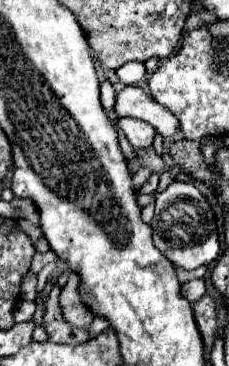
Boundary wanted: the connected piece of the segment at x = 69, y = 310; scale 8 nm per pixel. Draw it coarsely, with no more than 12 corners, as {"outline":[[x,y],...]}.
{"outline":[[69,273],[59,305],[69,325],[87,329],[93,315],[77,293],[79,275]]}

